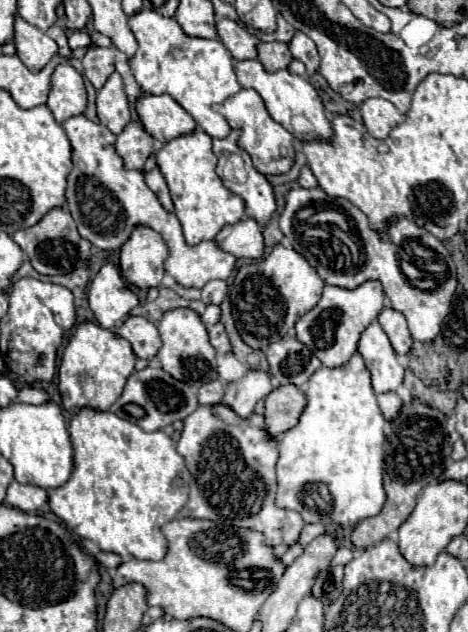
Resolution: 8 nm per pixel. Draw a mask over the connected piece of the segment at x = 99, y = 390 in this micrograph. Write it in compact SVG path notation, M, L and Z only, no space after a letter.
M94 323L78 325L64 349L58 371L58 387L66 411L78 413L82 407L108 411L110 405L122 395L126 379L134 371L134 361L136 355L126 339L118 339L110 329L102 329Z

